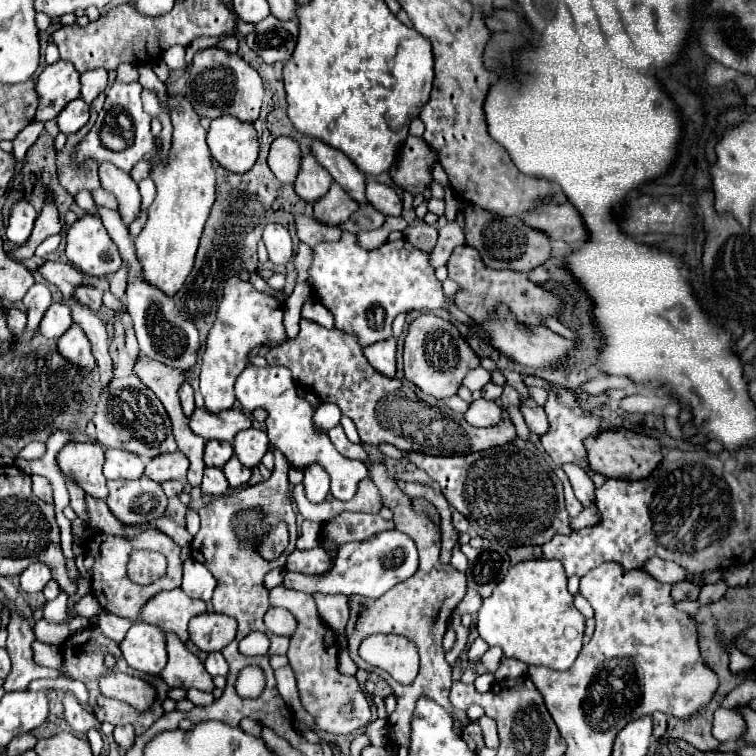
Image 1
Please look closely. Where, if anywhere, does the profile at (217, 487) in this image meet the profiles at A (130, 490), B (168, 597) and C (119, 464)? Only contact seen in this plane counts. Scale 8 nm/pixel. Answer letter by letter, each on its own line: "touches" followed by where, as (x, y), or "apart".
A: apart
B: apart
C: apart

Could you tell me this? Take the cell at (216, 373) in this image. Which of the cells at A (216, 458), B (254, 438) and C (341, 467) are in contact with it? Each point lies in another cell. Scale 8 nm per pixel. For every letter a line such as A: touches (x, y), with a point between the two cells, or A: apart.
A: apart
B: apart
C: touches (236, 380)

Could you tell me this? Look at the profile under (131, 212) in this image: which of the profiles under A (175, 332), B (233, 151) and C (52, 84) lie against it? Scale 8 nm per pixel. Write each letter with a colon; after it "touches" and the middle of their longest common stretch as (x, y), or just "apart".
A: touches (122, 218)
B: apart
C: apart

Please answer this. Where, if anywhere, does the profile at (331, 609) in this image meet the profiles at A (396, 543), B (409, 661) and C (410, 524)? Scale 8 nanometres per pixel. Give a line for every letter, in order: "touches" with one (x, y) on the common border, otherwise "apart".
A: touches (331, 593)
B: apart
C: touches (348, 618)

